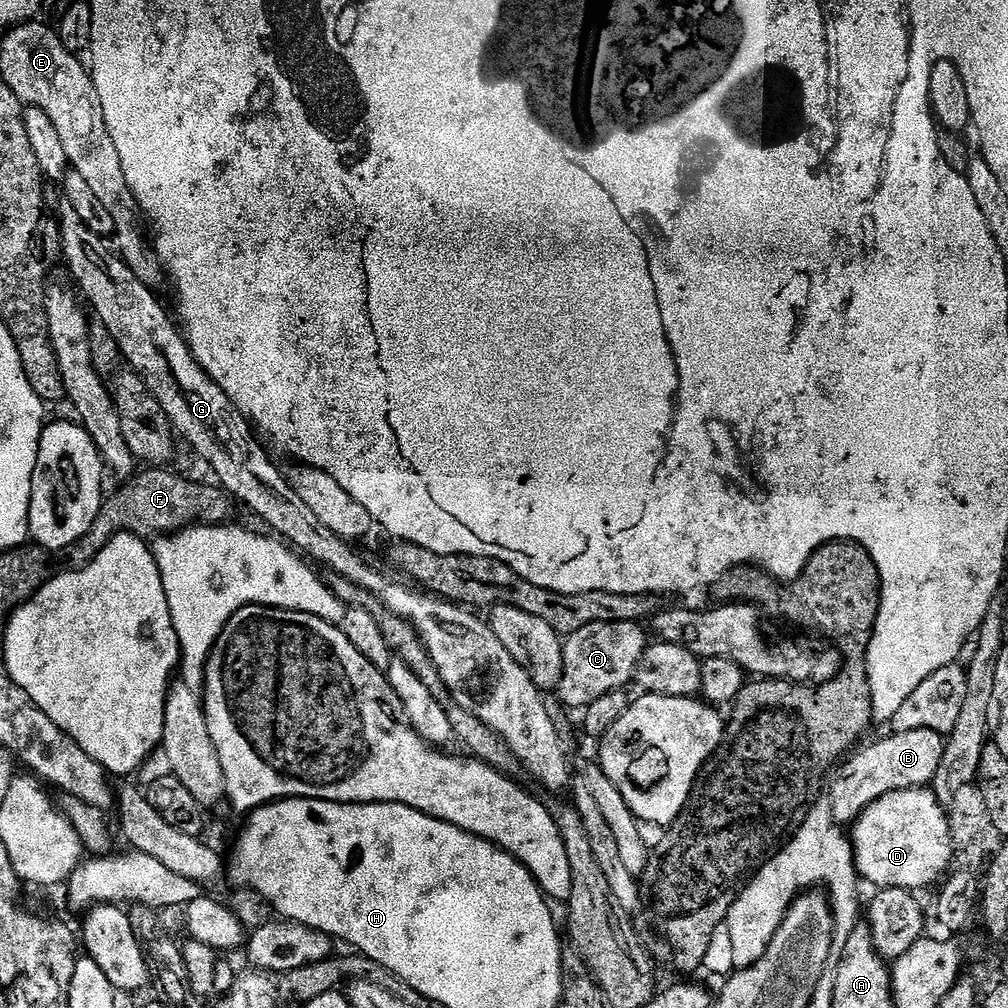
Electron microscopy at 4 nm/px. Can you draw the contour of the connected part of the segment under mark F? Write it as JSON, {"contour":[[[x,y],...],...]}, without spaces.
{"contour":[[[152,466],[144,471],[148,472],[141,471],[129,479],[125,488],[118,489],[113,496],[111,493],[101,504],[98,518],[90,530],[70,549],[73,569],[86,567],[119,532],[133,532],[136,536],[156,538],[161,533],[171,534],[199,523],[223,524],[233,519],[234,501],[215,483],[199,484],[176,472],[168,472],[172,470],[164,466]]]}

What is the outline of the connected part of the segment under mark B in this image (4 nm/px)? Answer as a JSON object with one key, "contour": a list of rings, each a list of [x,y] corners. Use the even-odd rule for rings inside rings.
{"contour":[[[906,730],[892,732],[885,740],[876,740],[873,744],[866,745],[861,752],[853,751],[839,765],[835,773],[836,781],[834,781],[835,776],[831,781],[833,784],[830,803],[832,817],[837,825],[851,825],[863,814],[866,806],[870,806],[875,800],[894,790],[931,785],[938,770],[938,762],[942,762],[944,741],[945,737],[934,730]]]}

